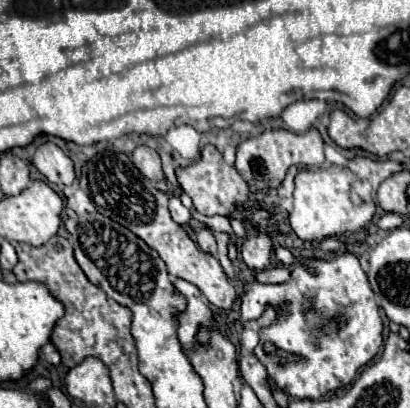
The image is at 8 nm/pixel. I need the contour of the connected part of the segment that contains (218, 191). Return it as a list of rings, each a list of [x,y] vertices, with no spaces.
[[[212,145],[204,147],[198,163],[178,171],[178,181],[180,181],[182,189],[192,197],[196,211],[202,215],[230,215],[234,209],[240,207],[240,203],[236,203],[234,197],[238,193],[248,195],[248,187],[244,185],[244,179],[236,173],[234,167],[230,167],[222,161],[222,155]]]

